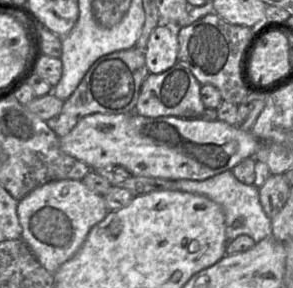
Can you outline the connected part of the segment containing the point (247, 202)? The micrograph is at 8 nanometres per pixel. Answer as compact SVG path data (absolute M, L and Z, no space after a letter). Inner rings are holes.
M231 170L205 180L181 179L175 181L179 191L206 196L221 206L225 215L227 244L240 235L248 235L255 243L271 236L271 219L265 214L259 200L259 188L246 185L236 179Z

